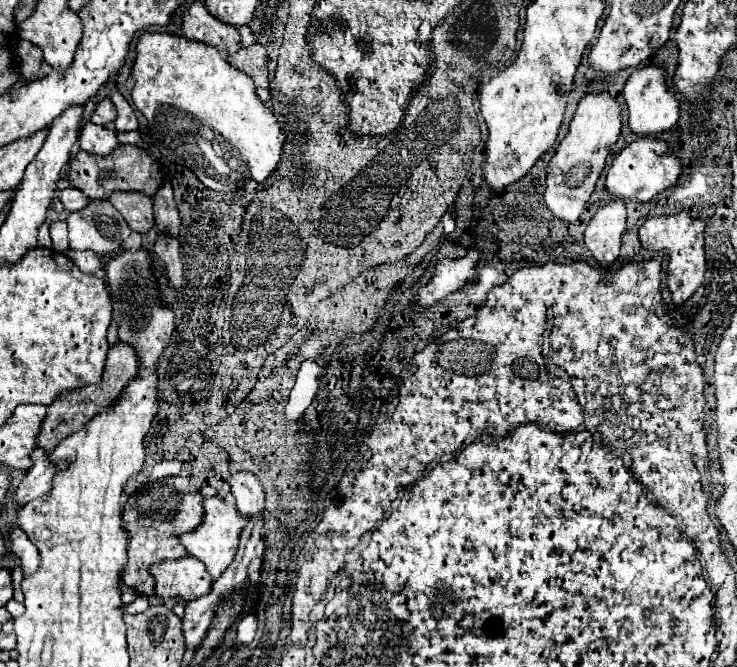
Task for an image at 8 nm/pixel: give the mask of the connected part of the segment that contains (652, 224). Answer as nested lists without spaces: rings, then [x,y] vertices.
[[[689,212],[649,218],[639,230],[639,238],[641,238],[643,248],[647,248],[649,252],[667,252],[667,258],[669,258],[667,286],[671,290],[675,306],[680,306],[687,298],[691,298],[695,294],[695,290],[703,284],[705,270],[707,270],[705,248],[703,248],[703,244],[705,244],[703,230],[705,230],[705,222],[699,218],[691,218]]]

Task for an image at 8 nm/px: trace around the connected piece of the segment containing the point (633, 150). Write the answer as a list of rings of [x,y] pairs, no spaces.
[[[637,138],[627,144],[621,154],[613,160],[607,174],[607,192],[619,198],[637,198],[641,202],[649,202],[653,196],[677,184],[683,174],[683,162],[673,152],[673,148],[659,138]]]

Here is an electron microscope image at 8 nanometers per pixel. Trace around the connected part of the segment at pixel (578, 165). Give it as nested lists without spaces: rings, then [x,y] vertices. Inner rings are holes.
[[[593,92],[581,98],[575,116],[571,120],[569,134],[559,144],[555,156],[547,166],[547,190],[545,202],[547,208],[567,222],[577,222],[585,210],[589,196],[595,190],[595,182],[599,180],[605,160],[619,140],[623,126],[623,114],[619,102],[609,92]]]

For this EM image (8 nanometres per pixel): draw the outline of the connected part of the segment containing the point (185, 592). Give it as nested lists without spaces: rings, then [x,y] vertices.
[[[193,556],[181,560],[163,560],[151,570],[155,576],[155,590],[161,598],[177,598],[191,602],[205,596],[213,588],[213,580],[205,564]]]

